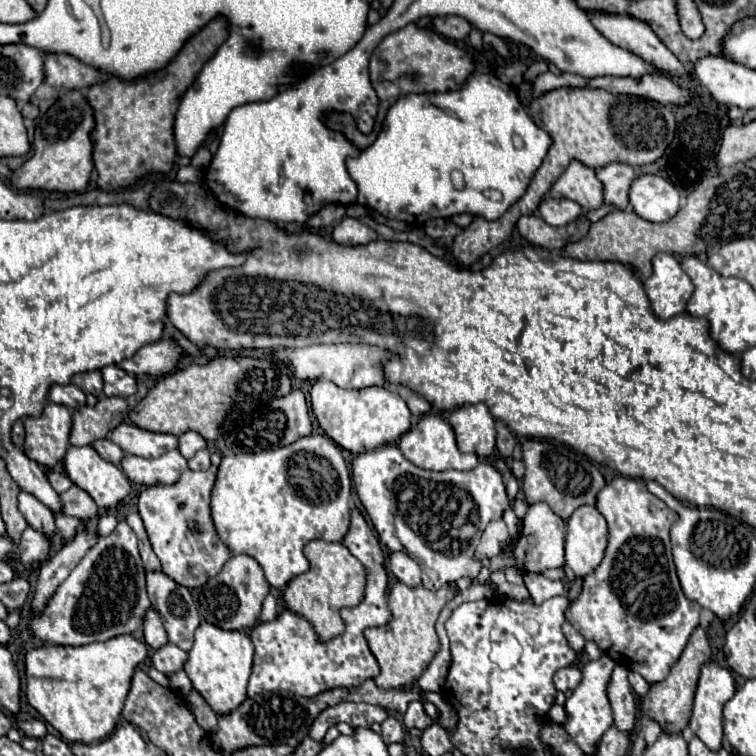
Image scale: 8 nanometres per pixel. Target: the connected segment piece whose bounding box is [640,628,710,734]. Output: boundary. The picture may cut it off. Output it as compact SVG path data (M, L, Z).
M696 628L682 652L682 656L678 658L678 662L670 668L668 676L662 682L656 682L650 686L648 694L642 698L642 714L650 716L654 722L660 724L662 732L666 734L678 734L688 726L690 714L692 714L692 696L696 690L696 680L700 676L700 668L704 662L710 660L710 644L708 638L704 634L702 628Z

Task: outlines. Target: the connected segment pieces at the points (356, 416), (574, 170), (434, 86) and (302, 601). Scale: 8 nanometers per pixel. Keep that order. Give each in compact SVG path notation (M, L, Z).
M318 378L310 388L312 412L320 428L330 436L338 446L352 454L362 454L374 450L382 444L394 442L410 428L410 410L404 398L386 386L370 386L362 390L344 390L330 380Z
M576 160L552 184L548 194L552 198L574 200L584 210L602 206L602 184L600 184L600 180L596 180L596 174L592 168L588 168Z
M408 24L392 34L388 34L378 46L376 52L370 58L370 80L376 88L376 94L380 98L380 112L376 118L376 126L370 134L362 134L356 128L354 118L348 114L330 114L326 120L326 126L332 130L340 130L350 142L354 142L360 150L366 150L378 136L382 122L386 118L388 108L402 96L408 94L428 94L428 92L448 92L458 90L466 84L466 80L474 74L474 58L466 48L458 48L456 44L448 42L438 32L428 32L426 28L416 28L416 24Z
M312 540L304 546L304 554L310 562L310 570L306 574L296 576L282 594L284 608L294 612L296 616L306 618L320 642L328 642L334 636L344 632L344 620L340 616L342 606L356 606L364 596L364 566L344 548L342 542L324 542Z

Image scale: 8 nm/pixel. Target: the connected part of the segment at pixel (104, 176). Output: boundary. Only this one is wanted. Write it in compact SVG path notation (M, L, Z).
M214 18L196 36L192 36L164 70L146 78L124 82L116 76L108 76L102 84L94 84L88 90L88 104L94 110L94 170L98 174L96 184L102 190L118 190L132 186L146 174L166 174L172 170L176 158L176 144L172 136L174 114L186 88L194 82L206 60L214 56L218 46L228 38L226 18Z

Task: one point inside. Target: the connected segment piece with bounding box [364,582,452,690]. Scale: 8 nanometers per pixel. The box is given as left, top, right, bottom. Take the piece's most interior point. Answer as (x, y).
(404, 647)

